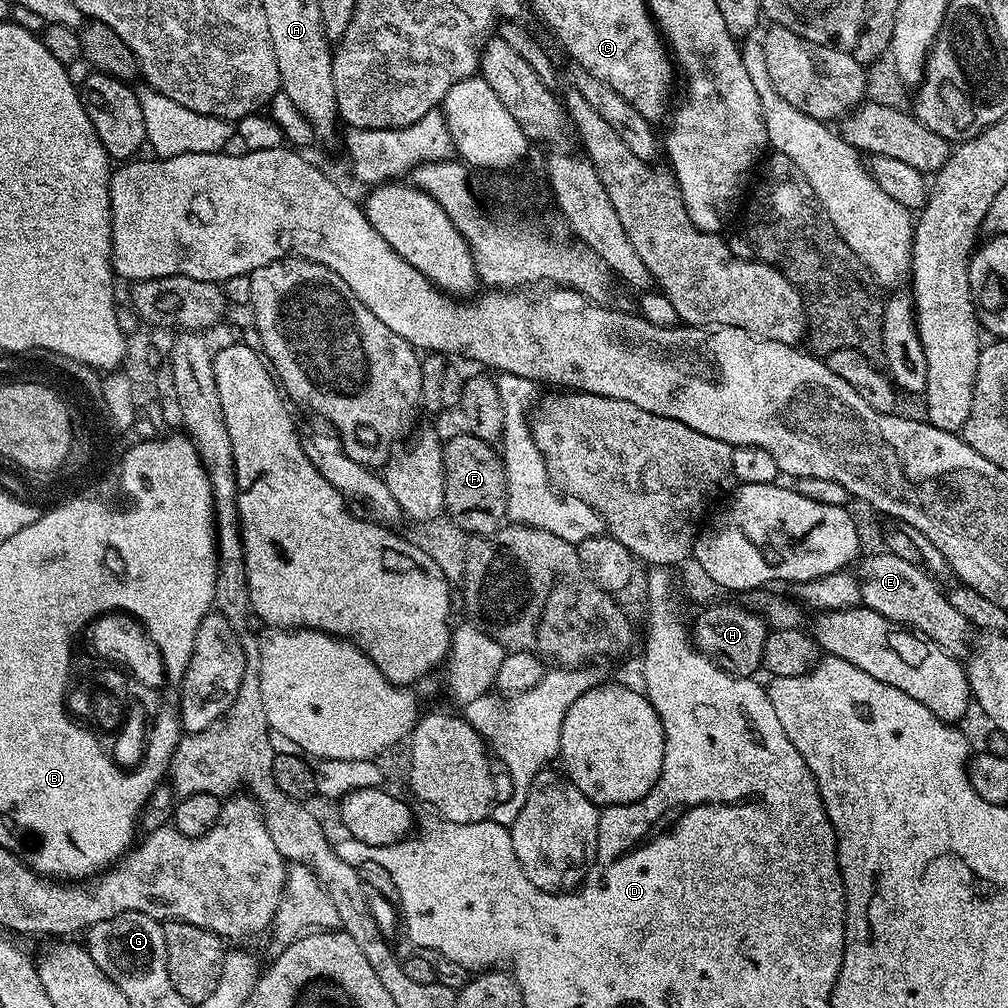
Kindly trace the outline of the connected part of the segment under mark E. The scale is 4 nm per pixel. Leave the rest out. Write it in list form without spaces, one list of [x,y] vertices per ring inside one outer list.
[[[886,550],[879,551],[873,556],[865,555],[859,561],[858,579],[863,607],[882,614],[897,626],[907,626],[911,631],[919,632],[954,657],[963,657],[970,648],[970,625],[958,610],[954,610],[954,606],[950,606],[945,589],[940,589],[936,585],[939,583],[920,564],[906,562],[906,558],[898,558]]]

